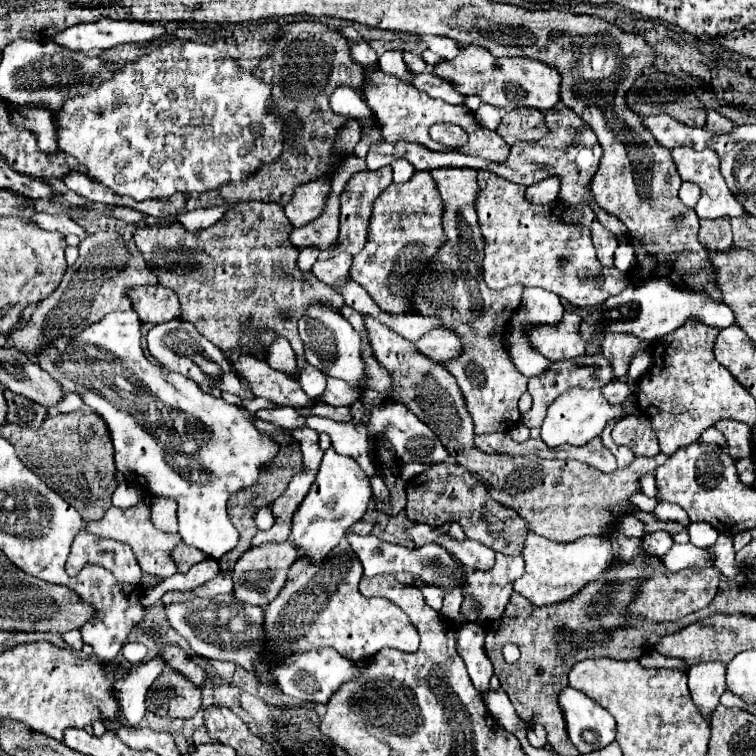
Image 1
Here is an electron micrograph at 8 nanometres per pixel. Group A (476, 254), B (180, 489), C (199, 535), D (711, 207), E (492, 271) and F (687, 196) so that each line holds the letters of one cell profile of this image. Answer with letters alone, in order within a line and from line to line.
A
B C
D
E
F

